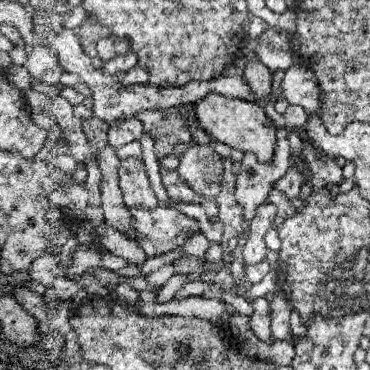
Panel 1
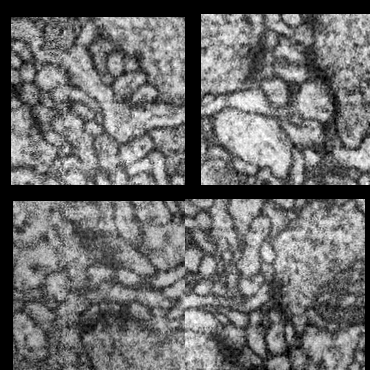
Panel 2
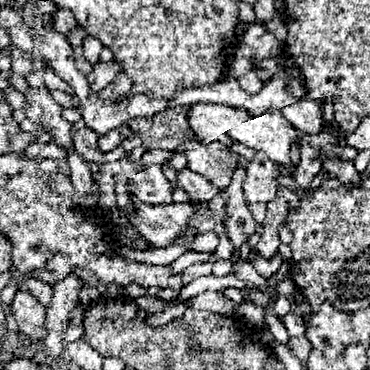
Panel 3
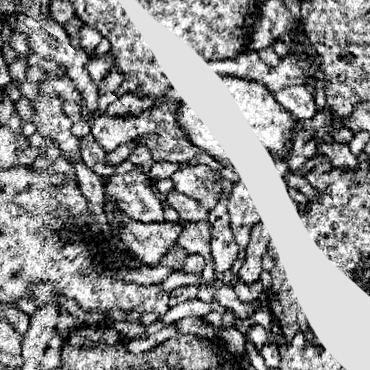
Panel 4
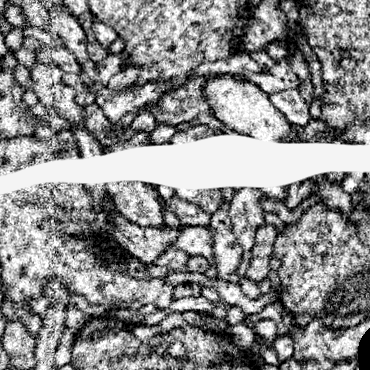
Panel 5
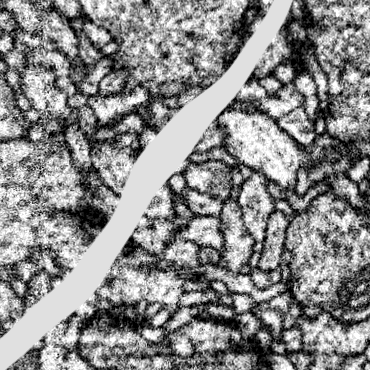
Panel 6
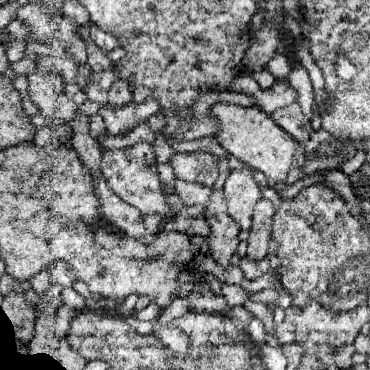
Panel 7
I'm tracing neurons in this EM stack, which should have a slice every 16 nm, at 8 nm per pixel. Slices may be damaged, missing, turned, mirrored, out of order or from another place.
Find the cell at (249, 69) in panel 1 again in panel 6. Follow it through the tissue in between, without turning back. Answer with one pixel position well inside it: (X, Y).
(271, 85)

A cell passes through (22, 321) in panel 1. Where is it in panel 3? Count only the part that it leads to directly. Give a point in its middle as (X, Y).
(30, 315)

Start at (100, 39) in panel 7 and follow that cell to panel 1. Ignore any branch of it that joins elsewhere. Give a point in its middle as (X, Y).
(106, 51)

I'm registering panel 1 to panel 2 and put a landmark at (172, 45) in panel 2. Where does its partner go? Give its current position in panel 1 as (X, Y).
(161, 28)

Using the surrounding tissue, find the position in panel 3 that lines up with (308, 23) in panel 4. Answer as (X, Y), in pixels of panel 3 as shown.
(296, 44)

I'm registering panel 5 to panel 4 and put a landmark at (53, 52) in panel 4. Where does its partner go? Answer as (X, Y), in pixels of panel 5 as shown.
(47, 25)

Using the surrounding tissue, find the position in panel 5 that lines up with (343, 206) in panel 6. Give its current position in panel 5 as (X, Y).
(333, 216)

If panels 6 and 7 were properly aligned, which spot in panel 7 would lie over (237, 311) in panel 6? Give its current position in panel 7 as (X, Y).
(229, 304)

